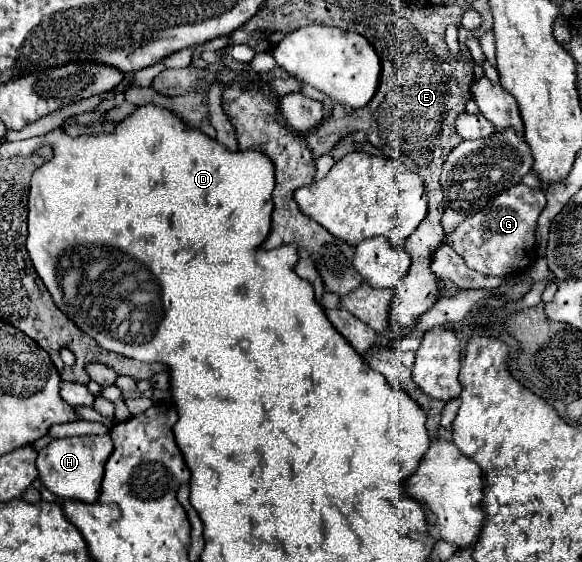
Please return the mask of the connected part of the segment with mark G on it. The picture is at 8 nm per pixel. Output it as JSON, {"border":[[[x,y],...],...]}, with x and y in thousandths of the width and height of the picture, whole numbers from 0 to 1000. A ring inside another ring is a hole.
{"border":[[[890,326],[842,358],[842,368],[814,386],[801,390],[773,422],[780,447],[801,464],[801,472],[832,489],[880,489],[904,479],[921,459],[919,411],[924,383],[938,365],[931,336],[911,336]]]}

